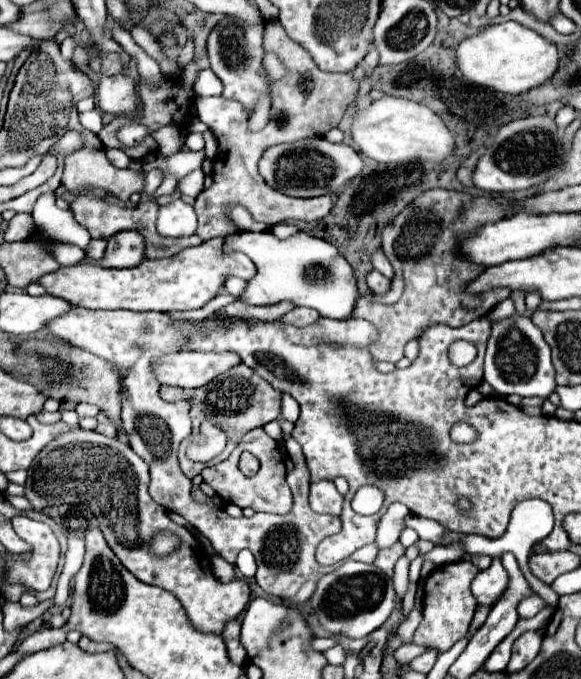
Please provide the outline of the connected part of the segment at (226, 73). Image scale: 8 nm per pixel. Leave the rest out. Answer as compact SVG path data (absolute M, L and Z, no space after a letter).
M233 16L219 20L207 38L207 54L211 60L211 70L225 86L223 96L241 102L247 110L253 110L259 96L271 88L261 74L261 60L265 56L261 40L263 40L263 28L251 28L243 20Z

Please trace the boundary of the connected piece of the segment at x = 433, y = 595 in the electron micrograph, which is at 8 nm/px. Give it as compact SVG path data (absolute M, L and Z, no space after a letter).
M460 560L437 567L427 578L423 586L423 620L415 630L413 642L437 648L441 652L449 650L459 638L463 638L473 620L477 600L471 594L471 580L478 574L478 569L470 562Z

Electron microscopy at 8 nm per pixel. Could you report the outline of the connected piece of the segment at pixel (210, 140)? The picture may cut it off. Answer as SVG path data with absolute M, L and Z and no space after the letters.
M208 130L203 133L203 138L205 141L204 149L205 149L207 158L209 160L215 159L215 156L217 156L217 152L218 152L218 142L215 136L213 136L213 133L210 130Z

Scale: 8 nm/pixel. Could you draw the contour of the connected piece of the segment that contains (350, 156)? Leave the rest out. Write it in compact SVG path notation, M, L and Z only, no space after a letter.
M325 138L277 144L277 146L271 146L267 154L263 154L259 160L259 174L263 176L263 180L271 188L297 198L333 194L341 190L349 180L353 180L361 170L363 170L363 160L351 146L333 144Z

